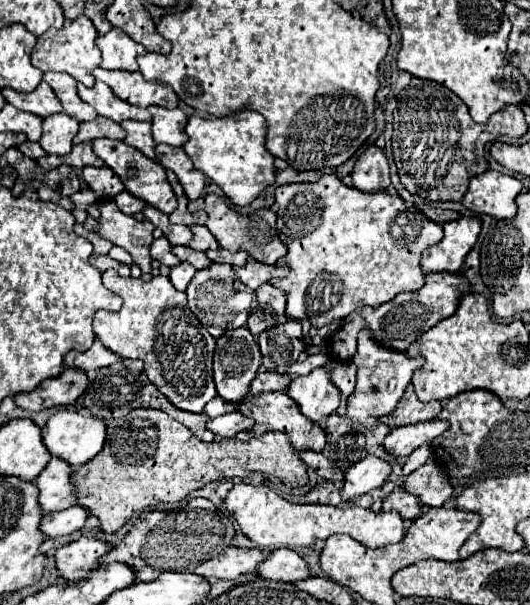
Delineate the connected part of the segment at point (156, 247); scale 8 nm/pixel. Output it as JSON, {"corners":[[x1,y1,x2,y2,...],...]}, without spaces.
{"corners":[[165,236,153,240,153,244,151,244,151,256,155,260,159,260,161,264,165,264,165,266,175,266,175,264,181,262,179,258,175,258,175,254,171,254,171,244,167,242]]}

